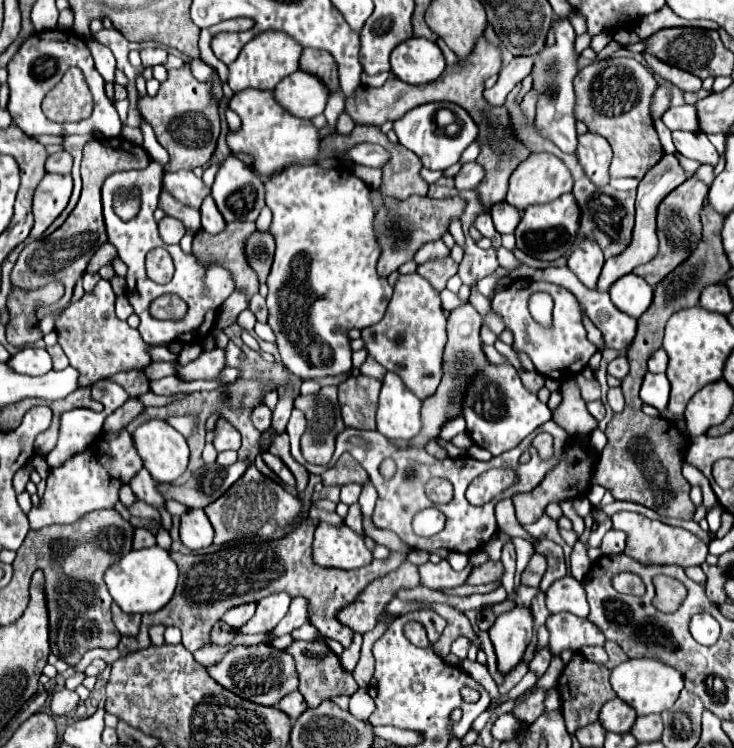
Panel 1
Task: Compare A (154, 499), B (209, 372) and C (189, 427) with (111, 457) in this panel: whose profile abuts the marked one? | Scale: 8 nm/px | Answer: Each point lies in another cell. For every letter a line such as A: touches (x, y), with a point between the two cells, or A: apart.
A: touches (135, 474)
B: apart
C: apart

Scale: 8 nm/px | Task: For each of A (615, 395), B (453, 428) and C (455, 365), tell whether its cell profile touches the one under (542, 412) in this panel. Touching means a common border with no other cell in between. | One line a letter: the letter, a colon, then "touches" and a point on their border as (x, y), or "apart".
A: apart
B: touches (464, 422)
C: touches (468, 385)

